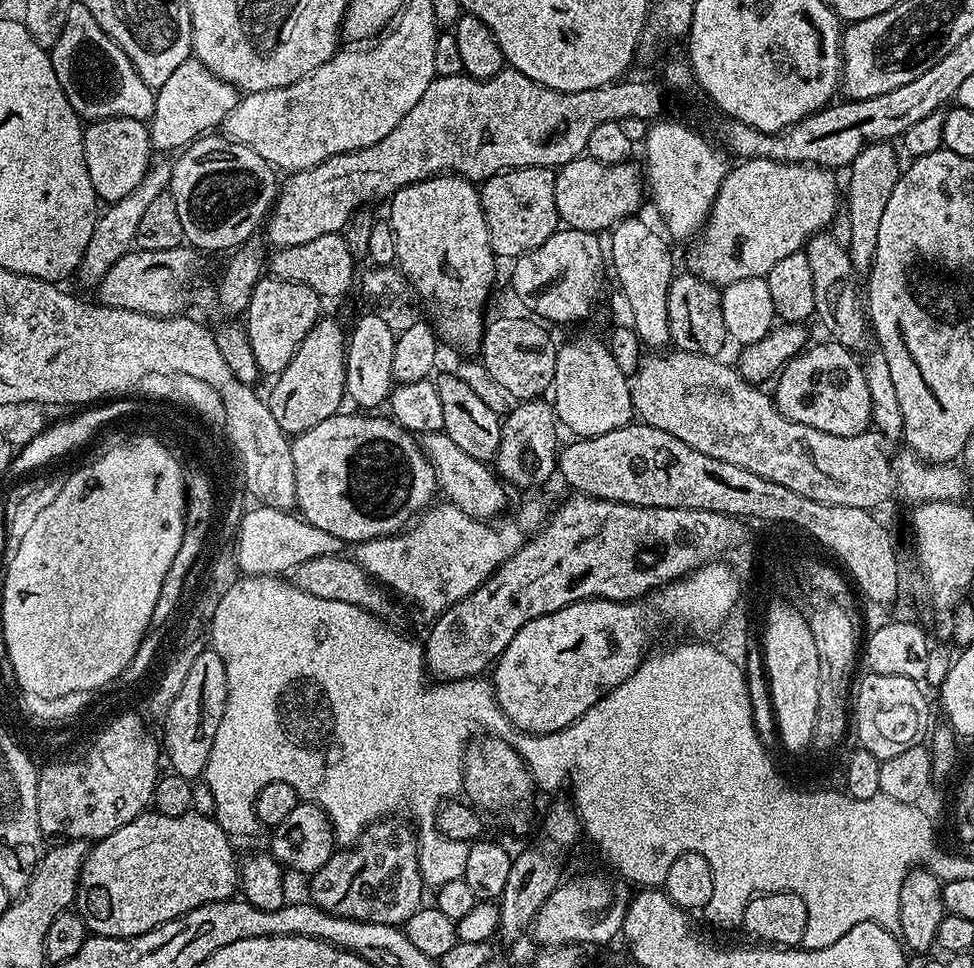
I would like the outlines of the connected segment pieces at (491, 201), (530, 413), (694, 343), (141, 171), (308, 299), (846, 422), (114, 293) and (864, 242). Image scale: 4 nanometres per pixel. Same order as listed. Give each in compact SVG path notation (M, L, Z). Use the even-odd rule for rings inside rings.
M509 168L483 181L480 205L490 234L490 246L497 257L515 258L542 246L561 227L556 205L556 172L550 168Z
M537 398L517 403L500 421L500 445L494 468L501 481L520 488L540 488L558 472L558 421L555 407L547 399Z
M681 272L681 276L680 273L673 275L670 294L666 298L666 312L670 314L671 343L681 352L719 357L724 343L729 343L730 340L726 322L723 321L721 289L692 272Z
M106 118L91 121L84 128L84 157L90 182L101 201L111 202L126 198L142 182L153 163L154 149L149 125L134 118Z
M261 278L257 282L246 311L246 329L257 366L265 377L275 378L285 370L299 344L321 319L320 304L321 297L305 284L275 278Z
M827 342L805 347L799 356L789 360L775 377L776 392L774 403L779 412L799 424L814 426L826 434L835 436L861 436L869 431L872 423L872 407L870 406L870 390L866 386L864 369L861 361L855 360L853 349L844 348L841 344Z
M181 246L174 250L133 250L128 252L101 278L98 291L99 303L107 308L121 308L145 312L151 316L178 316L188 304L188 291L196 276L197 253L191 247Z
M888 142L867 144L865 148L852 159L847 169L848 196L846 192L846 215L850 222L850 244L847 246L850 262L857 274L867 274L872 271L874 250L878 246L878 225L882 223L882 213L886 210L886 201L894 186L898 186L898 178L902 171L902 163L896 157L893 145Z

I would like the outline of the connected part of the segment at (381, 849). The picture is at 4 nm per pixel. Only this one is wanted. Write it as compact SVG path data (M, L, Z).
M385 818L364 829L363 836L355 844L343 850L333 851L332 857L316 872L311 873L308 892L311 903L326 910L326 914L338 918L350 918L358 922L394 924L402 926L425 903L426 885L420 870L420 846L417 833L411 823L403 824L400 818Z

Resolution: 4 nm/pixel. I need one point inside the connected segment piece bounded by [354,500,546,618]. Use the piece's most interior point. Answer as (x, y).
(444, 554)

